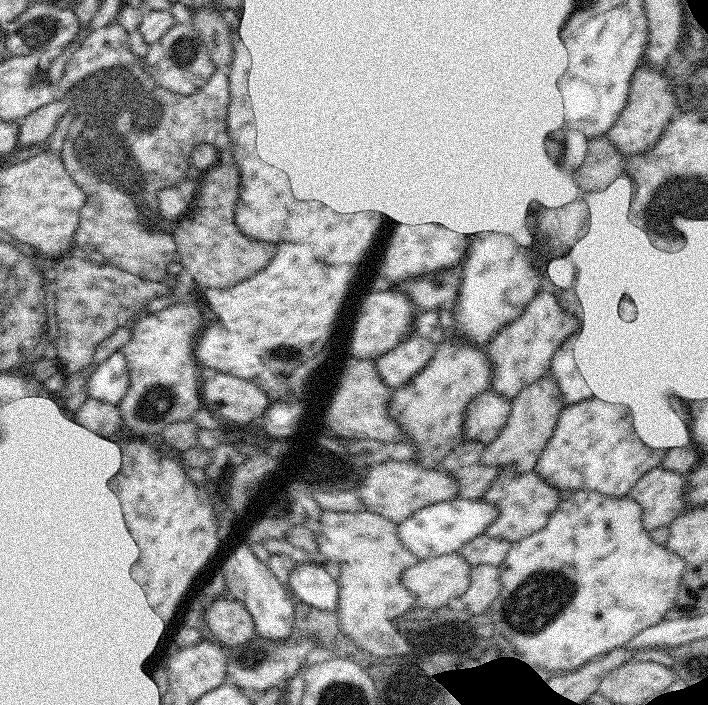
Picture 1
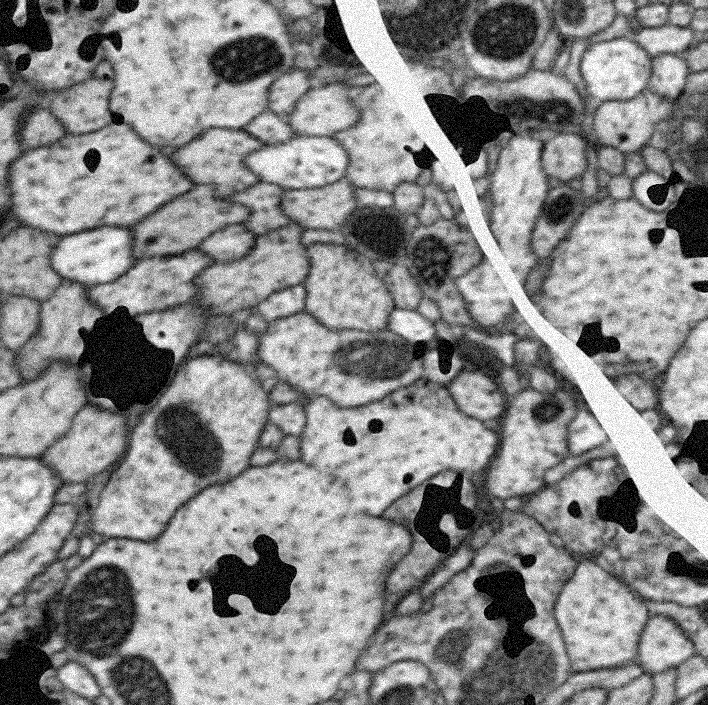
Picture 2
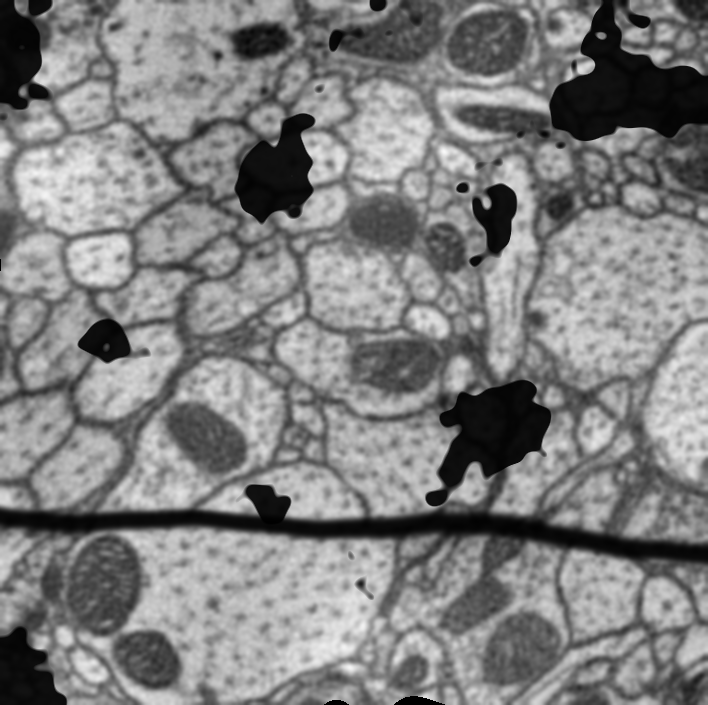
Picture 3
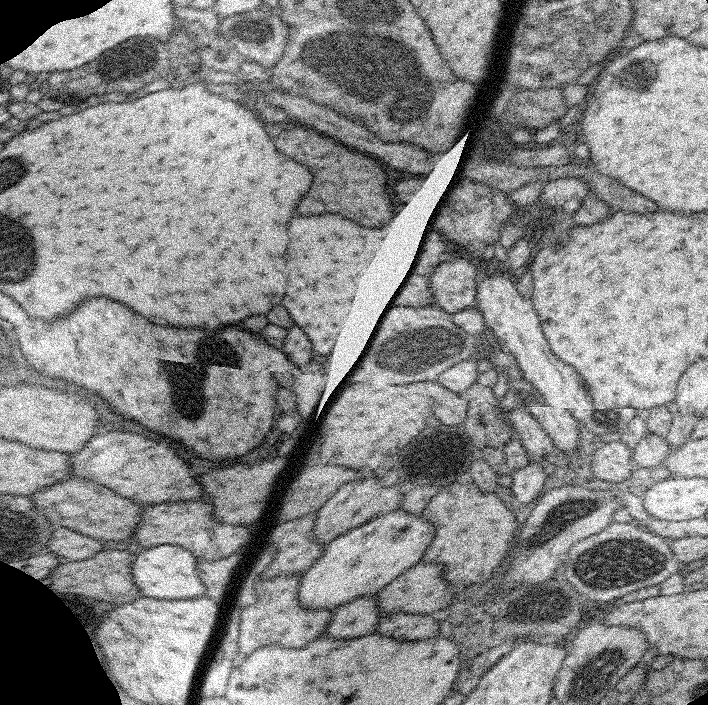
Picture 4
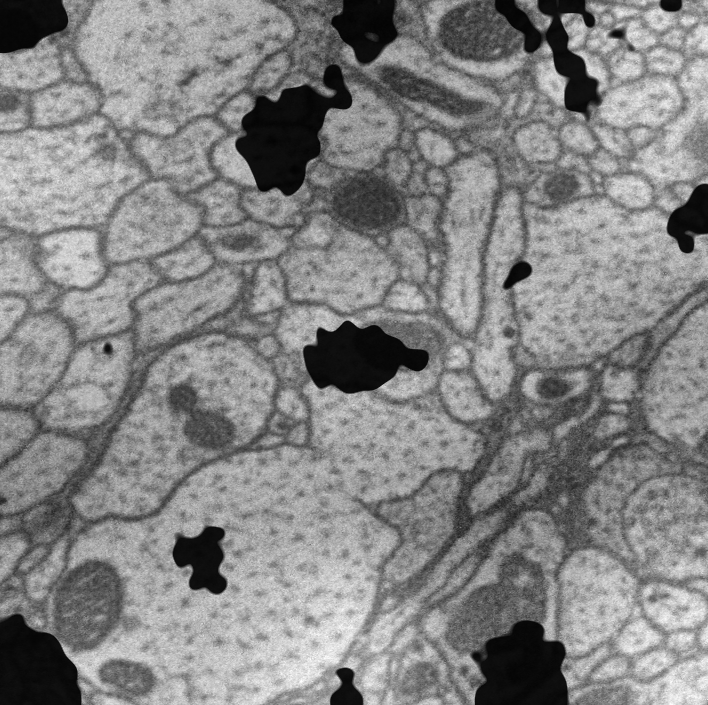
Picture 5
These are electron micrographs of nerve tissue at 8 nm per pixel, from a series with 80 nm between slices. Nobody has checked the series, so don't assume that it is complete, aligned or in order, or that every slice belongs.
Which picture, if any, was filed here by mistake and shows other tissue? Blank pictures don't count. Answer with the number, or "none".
none

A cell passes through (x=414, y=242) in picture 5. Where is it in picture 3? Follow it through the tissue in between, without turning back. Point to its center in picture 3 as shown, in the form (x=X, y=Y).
(x=425, y=283)

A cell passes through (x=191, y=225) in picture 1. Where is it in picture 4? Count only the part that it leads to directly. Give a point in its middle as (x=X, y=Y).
(x=349, y=182)

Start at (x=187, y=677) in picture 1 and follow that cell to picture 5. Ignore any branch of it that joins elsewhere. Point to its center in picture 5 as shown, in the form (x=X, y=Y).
(x=652, y=103)

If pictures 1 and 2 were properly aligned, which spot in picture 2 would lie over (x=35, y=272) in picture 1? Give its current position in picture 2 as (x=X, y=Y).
(x=619, y=558)

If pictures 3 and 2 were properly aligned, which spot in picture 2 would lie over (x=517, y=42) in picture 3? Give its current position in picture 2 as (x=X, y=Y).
(x=531, y=26)

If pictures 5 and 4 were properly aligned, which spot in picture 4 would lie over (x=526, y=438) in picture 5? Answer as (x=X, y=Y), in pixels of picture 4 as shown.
(x=472, y=219)

